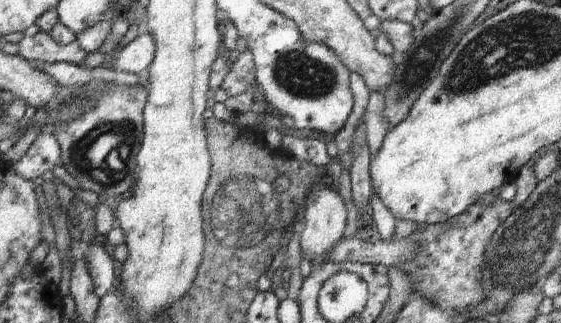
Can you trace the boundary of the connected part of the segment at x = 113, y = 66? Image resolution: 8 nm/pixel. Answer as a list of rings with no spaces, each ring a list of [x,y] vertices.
[[[143,35],[124,46],[120,52],[107,54],[102,67],[115,72],[139,74],[147,70],[155,56],[155,40],[152,36]]]

